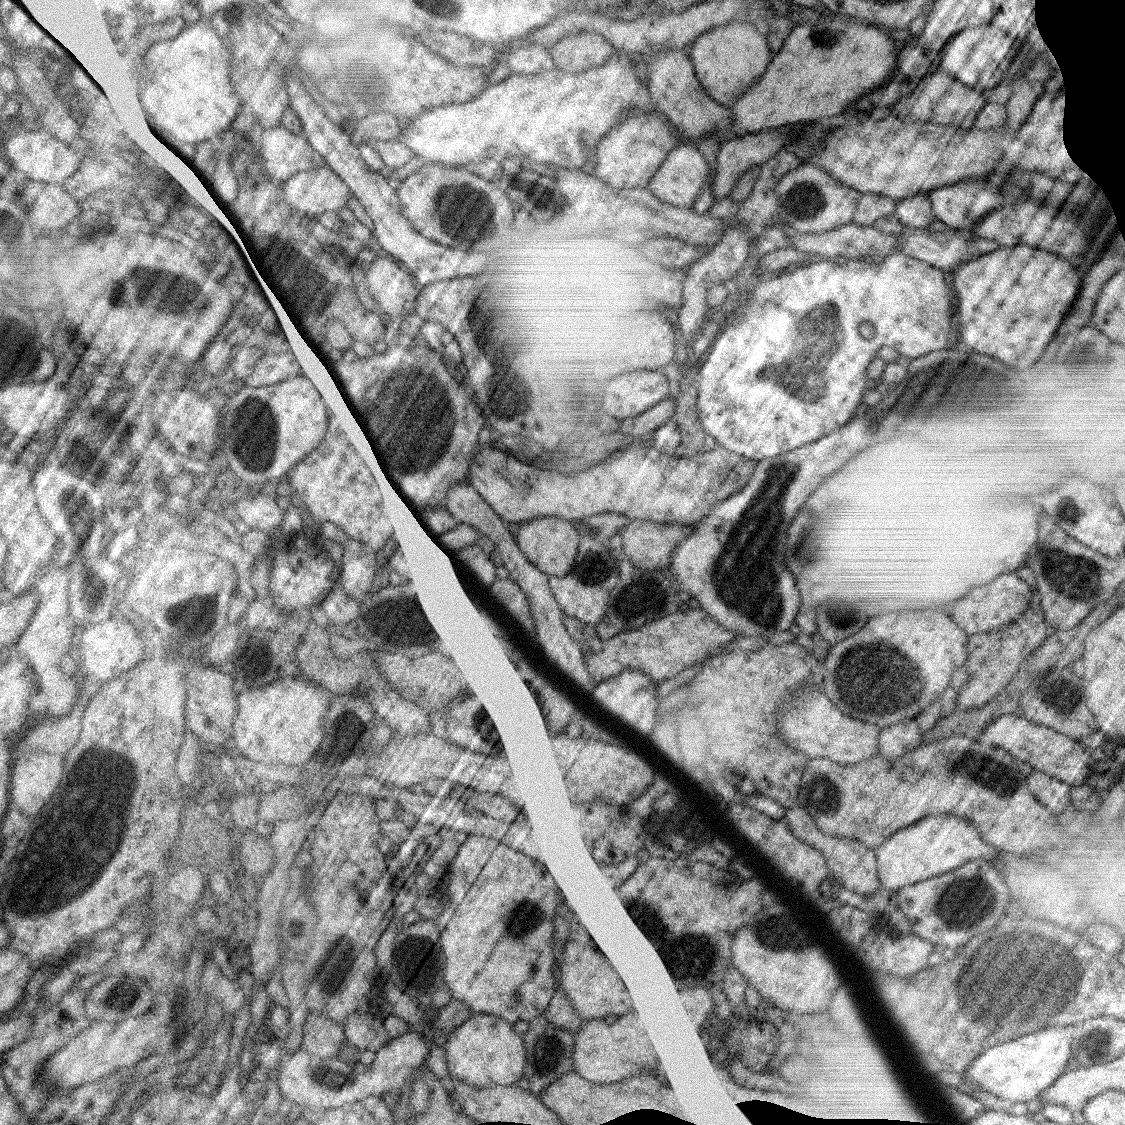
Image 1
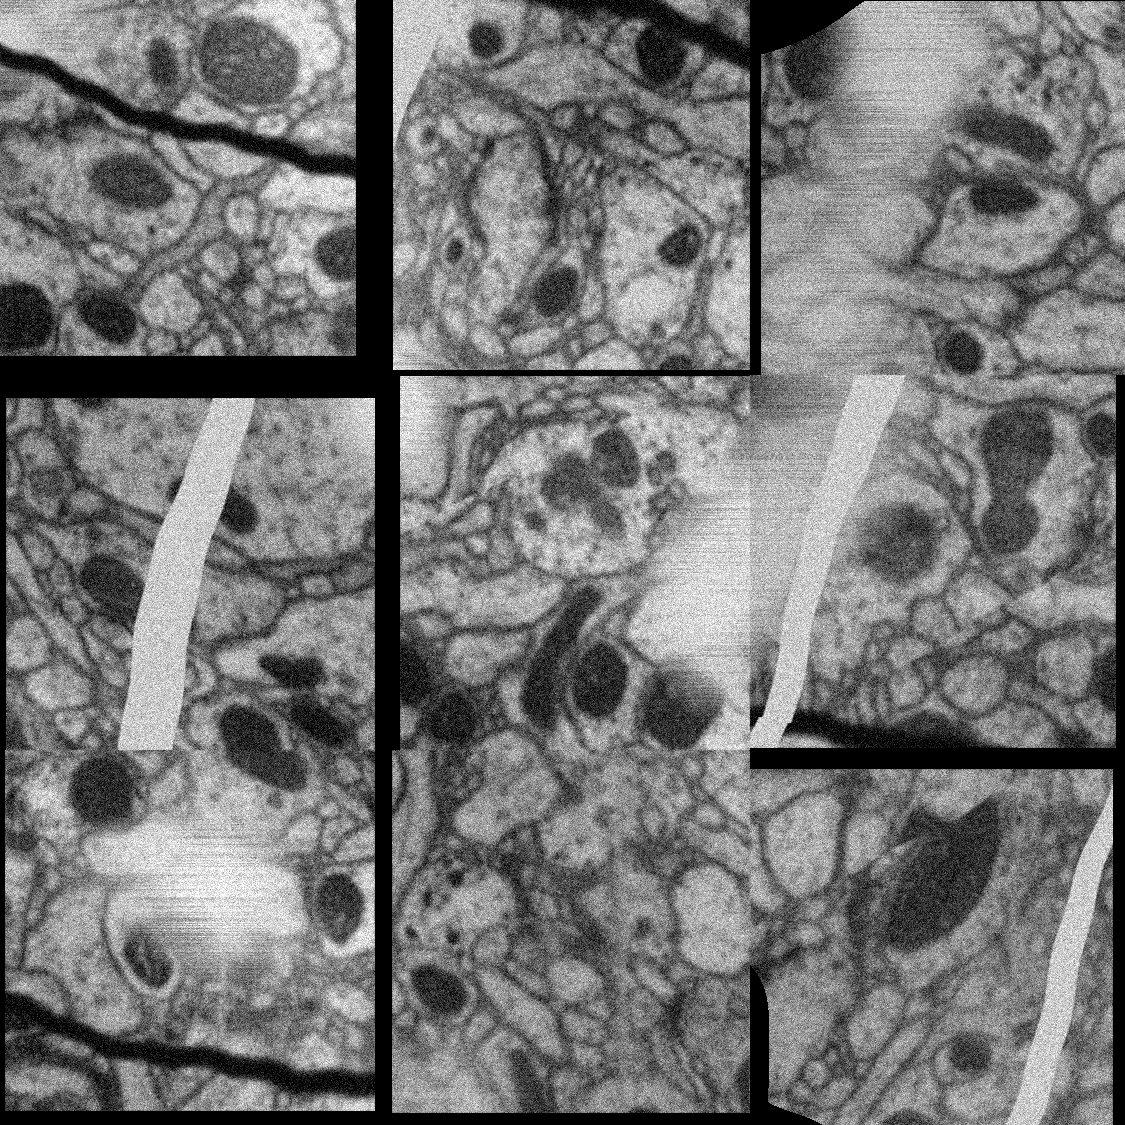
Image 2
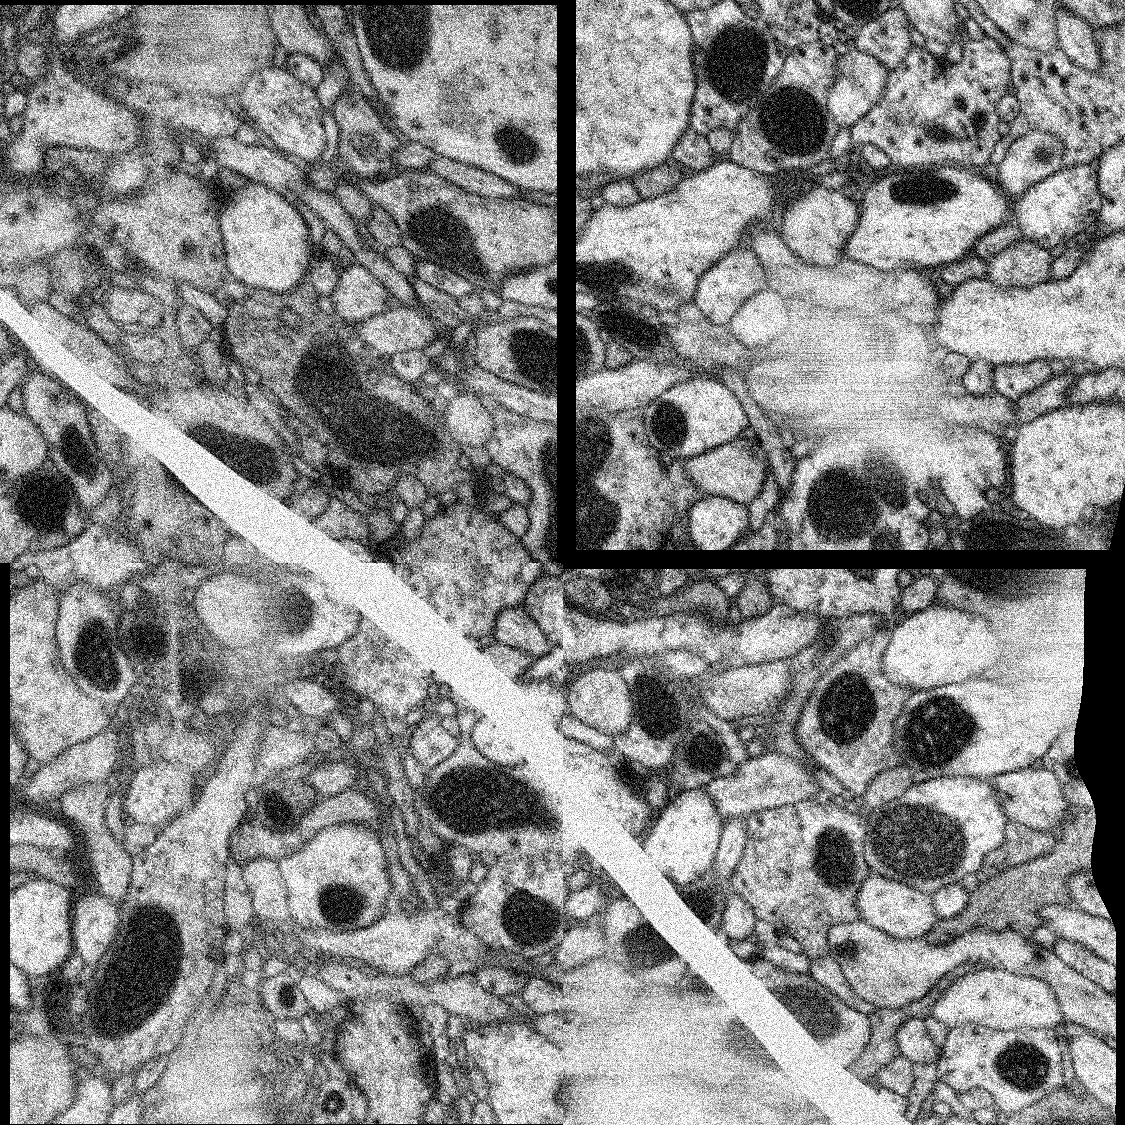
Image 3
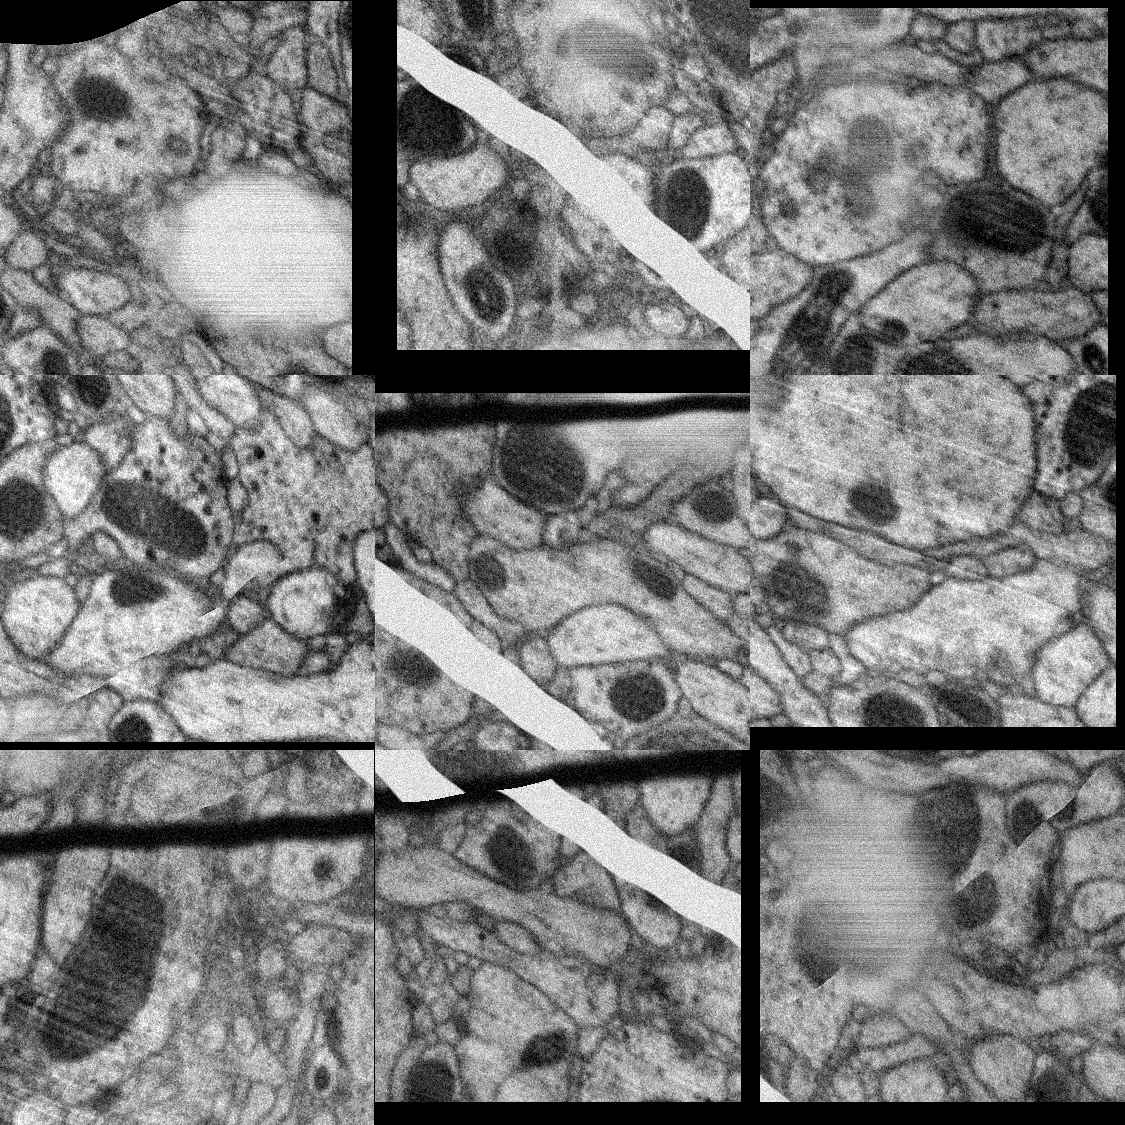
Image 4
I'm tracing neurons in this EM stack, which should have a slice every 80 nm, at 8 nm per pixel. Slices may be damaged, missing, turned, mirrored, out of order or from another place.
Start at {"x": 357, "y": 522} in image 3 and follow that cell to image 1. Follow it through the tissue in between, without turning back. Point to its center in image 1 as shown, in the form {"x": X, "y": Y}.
{"x": 273, "y": 369}

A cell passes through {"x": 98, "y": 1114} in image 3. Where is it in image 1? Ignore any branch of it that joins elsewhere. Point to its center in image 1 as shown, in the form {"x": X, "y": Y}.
{"x": 1, "y": 980}

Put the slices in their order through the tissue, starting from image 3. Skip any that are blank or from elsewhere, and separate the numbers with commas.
3, 2, 4, 1

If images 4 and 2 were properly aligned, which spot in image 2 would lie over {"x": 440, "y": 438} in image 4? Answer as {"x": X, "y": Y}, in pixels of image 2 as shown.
{"x": 130, "y": 38}

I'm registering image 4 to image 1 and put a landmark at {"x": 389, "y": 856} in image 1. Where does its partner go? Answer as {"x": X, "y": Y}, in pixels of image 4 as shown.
{"x": 405, "y": 975}

